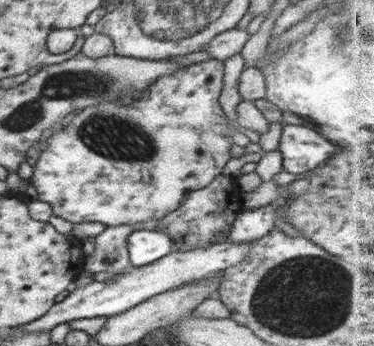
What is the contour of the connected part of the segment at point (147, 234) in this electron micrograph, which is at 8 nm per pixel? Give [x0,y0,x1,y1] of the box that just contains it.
[127,230,172,267]

